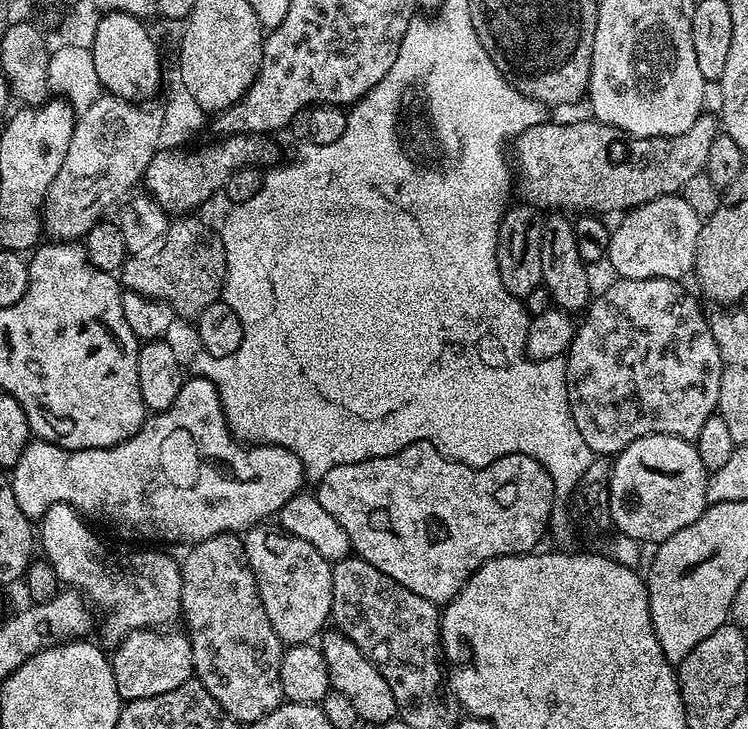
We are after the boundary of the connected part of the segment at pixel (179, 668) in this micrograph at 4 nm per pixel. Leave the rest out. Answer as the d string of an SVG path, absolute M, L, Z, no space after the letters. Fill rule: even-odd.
M139 628L115 645L111 653L112 673L118 686L121 701L138 698L154 698L166 694L166 690L178 690L178 686L193 679L192 643L183 631Z

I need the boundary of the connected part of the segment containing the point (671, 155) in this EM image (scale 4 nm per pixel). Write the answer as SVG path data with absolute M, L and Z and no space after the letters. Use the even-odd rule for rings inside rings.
M707 114L697 116L694 126L682 134L654 137L632 136L612 124L603 124L595 118L587 119L572 120L569 124L545 122L530 126L521 136L516 137L514 184L518 192L520 188L519 199L523 203L531 204L537 210L563 210L568 214L623 214L637 208L639 204L657 200L659 196L680 194L690 178L703 173L710 142L714 142L718 134L717 117Z

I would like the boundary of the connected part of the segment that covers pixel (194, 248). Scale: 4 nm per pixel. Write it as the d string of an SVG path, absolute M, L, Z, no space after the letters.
M180 218L169 223L164 239L143 256L129 256L118 279L129 292L138 292L152 300L162 300L175 310L177 317L199 318L202 310L221 299L224 290L226 254L219 231L196 218Z

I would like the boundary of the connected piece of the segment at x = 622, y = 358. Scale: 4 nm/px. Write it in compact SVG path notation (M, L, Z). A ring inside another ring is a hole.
M613 279L613 284L604 293L597 295L589 303L582 319L576 329L576 337L572 340L572 345L568 347L566 353L566 382L568 383L568 401L570 410L574 418L574 426L578 426L578 434L582 434L582 439L586 441L586 446L596 456L615 457L630 442L634 442L643 436L653 436L654 434L666 434L667 436L677 436L689 442L695 442L698 438L698 430L702 430L702 425L706 418L710 418L717 411L718 390L720 389L720 374L722 365L716 339L712 333L712 325L709 317L704 316L700 309L701 301L691 296L678 280L621 280Z

